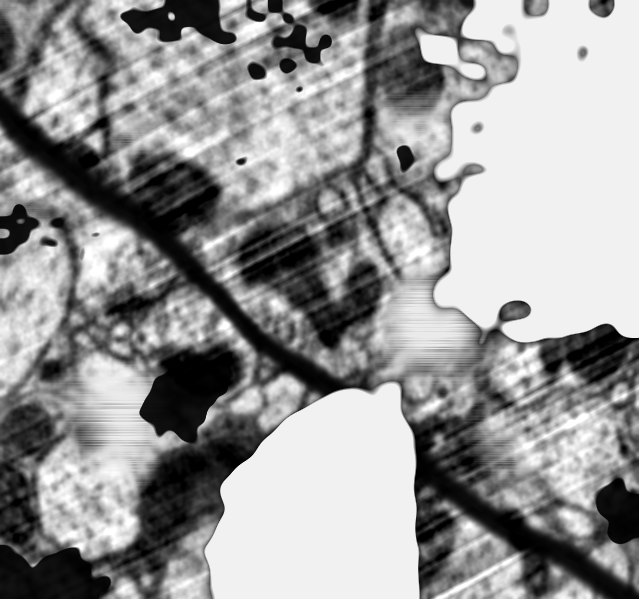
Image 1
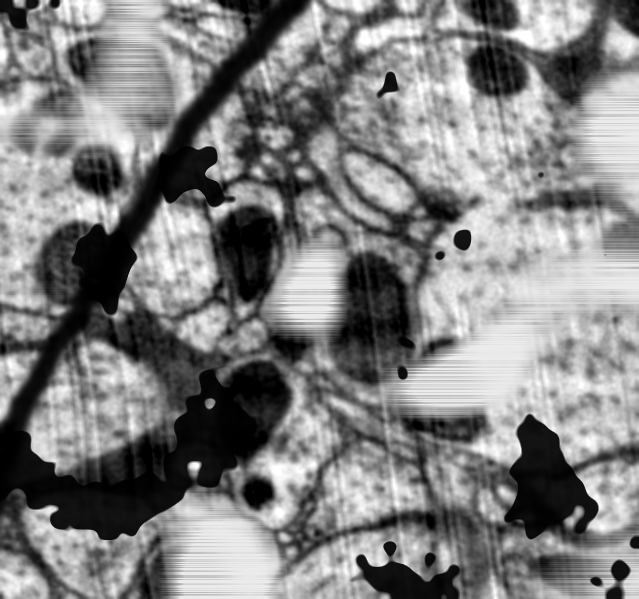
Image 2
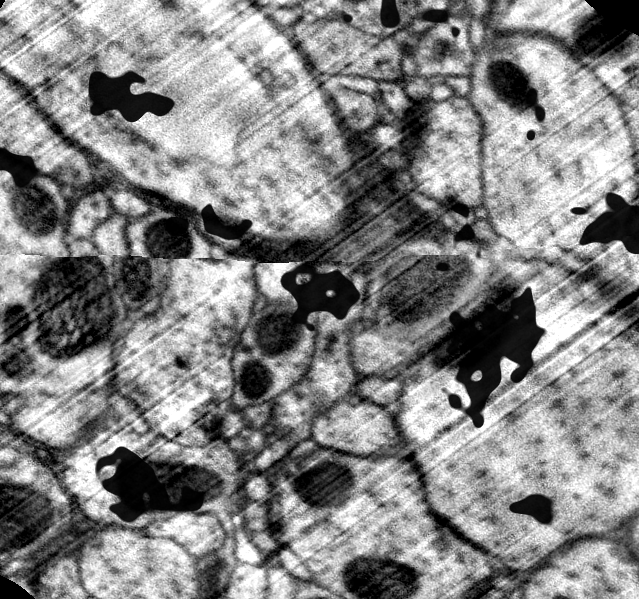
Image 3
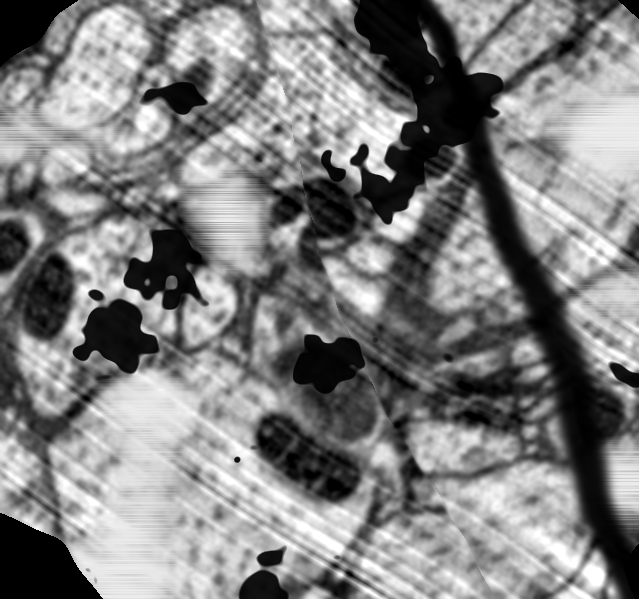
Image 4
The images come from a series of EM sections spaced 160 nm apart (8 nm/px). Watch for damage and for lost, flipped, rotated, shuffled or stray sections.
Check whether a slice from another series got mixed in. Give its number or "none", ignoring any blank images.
none

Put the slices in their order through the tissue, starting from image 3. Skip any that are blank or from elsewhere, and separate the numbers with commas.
3, 4, 2, 1

